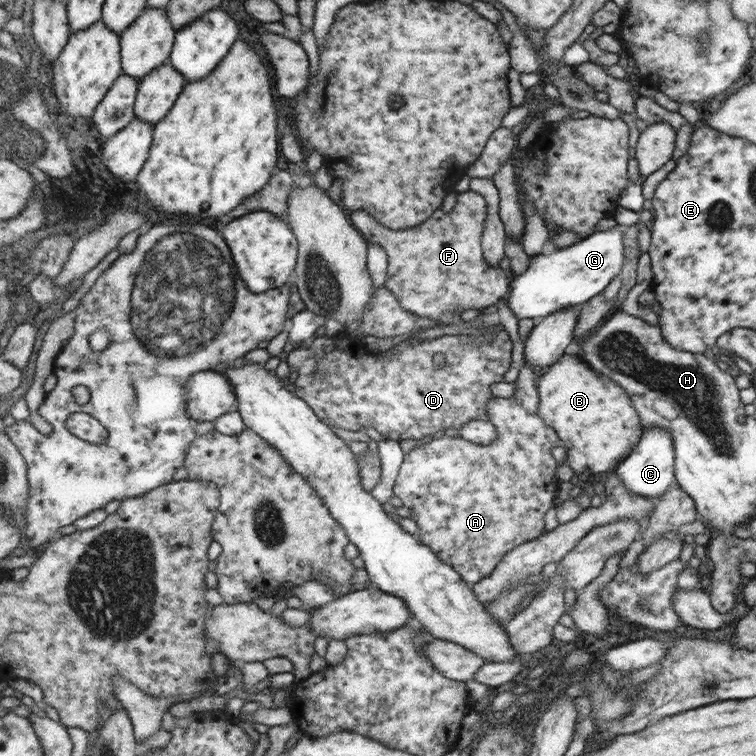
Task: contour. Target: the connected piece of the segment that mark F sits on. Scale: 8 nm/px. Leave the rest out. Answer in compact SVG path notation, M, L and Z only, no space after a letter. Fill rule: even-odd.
M472 190L457 192L450 212L439 209L425 222L403 230L391 230L363 211L351 211L349 217L367 242L379 245L385 251L387 265L382 287L394 294L399 307L417 317L449 325L452 317L459 314L459 309L483 311L505 299L509 291L508 272L493 269L482 256L480 238L487 214L485 202L482 194ZM421 290L433 294L419 294Z

